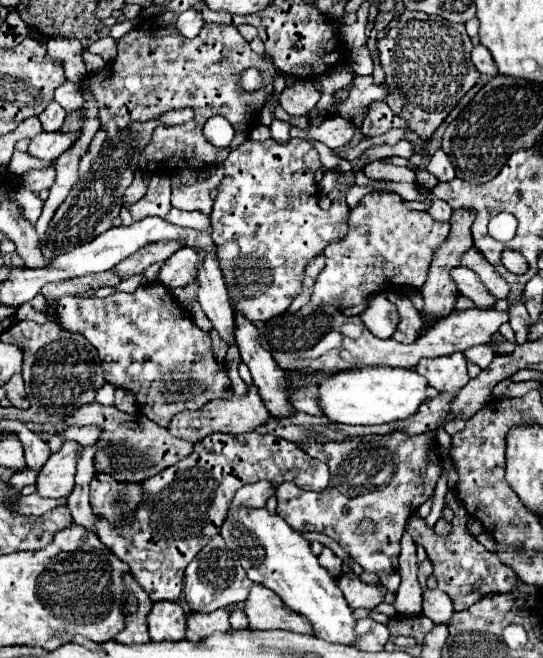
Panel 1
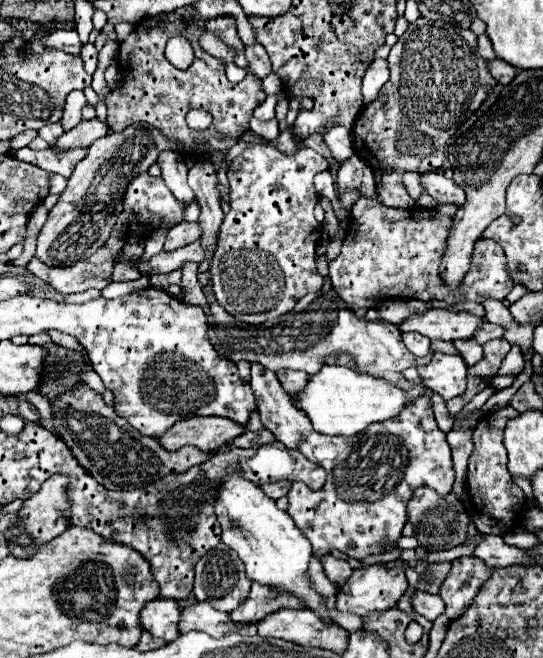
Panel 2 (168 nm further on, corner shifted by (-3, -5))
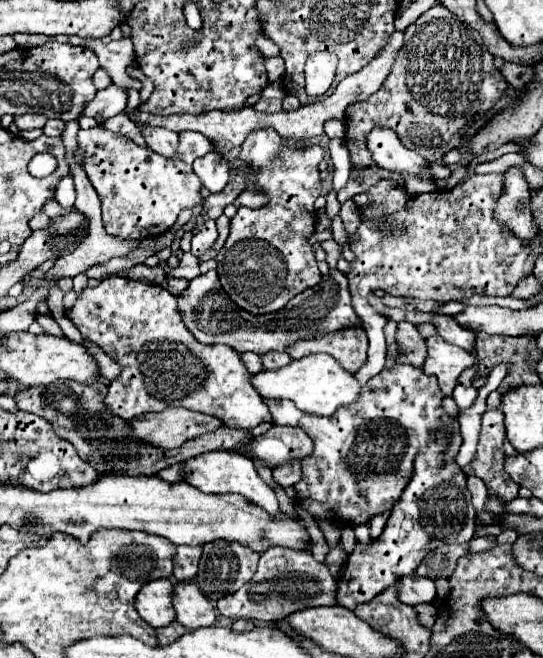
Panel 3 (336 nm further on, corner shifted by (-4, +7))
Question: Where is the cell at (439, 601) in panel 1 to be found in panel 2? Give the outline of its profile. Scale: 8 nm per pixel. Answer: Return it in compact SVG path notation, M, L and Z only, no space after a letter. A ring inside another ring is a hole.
M414 592L412 596L412 608L414 612L418 612L420 616L424 616L426 620L436 620L440 614L444 614L444 604L442 604L442 598L440 596L434 596L434 594L428 594L428 592Z

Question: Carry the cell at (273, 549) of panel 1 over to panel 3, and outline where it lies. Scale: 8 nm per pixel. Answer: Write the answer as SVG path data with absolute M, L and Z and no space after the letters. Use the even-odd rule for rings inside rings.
M215 450L215 452L207 452L203 456L191 458L185 462L187 468L187 482L203 492L213 492L213 494L241 494L245 500L249 500L251 504L263 508L269 516L279 516L279 502L275 492L261 480L261 476L257 474L253 460L245 458L237 452L227 452L227 450Z

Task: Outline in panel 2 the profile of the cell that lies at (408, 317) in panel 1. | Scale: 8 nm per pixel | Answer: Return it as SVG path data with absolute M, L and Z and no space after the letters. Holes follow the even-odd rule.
M402 334L402 340L406 344L406 348L414 354L414 356L426 356L430 350L430 340L422 334Z

